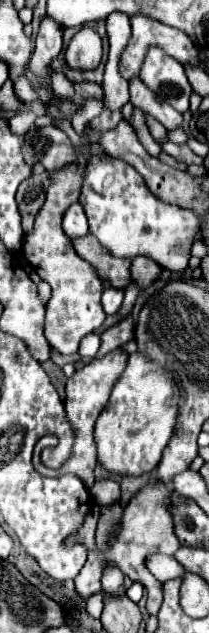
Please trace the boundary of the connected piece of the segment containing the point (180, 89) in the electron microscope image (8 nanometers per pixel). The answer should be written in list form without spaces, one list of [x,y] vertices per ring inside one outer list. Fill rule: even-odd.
[[[159,47],[149,49],[141,67],[141,79],[173,109],[177,109],[179,113],[189,111],[191,85],[187,81],[185,69],[179,61],[165,55]]]

